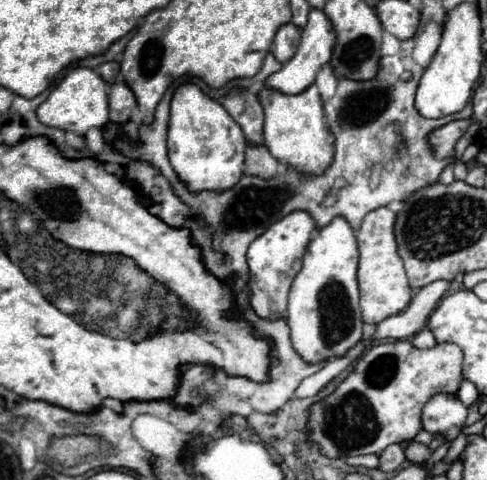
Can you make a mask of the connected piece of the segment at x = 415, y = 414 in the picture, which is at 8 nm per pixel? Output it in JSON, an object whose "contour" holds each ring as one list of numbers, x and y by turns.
{"contour":[[409,340,397,342,381,342,373,344,363,350,355,368,347,374,343,382,323,400,313,402,309,406,307,416,307,438,315,442,323,456,339,458,339,456,361,456,361,454,375,454,379,456,389,444,395,442,409,442,423,430,421,424,421,410,435,394,451,394,457,396,457,390,463,382,461,374,463,352,455,344,435,344,433,348,415,348]]}

